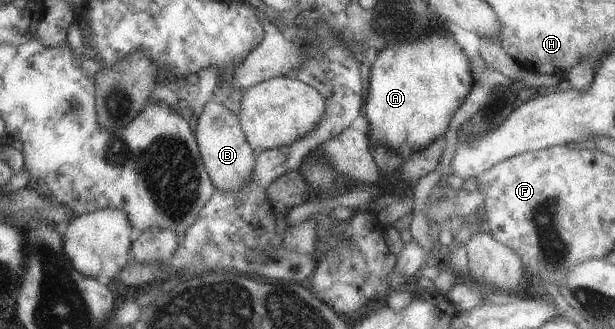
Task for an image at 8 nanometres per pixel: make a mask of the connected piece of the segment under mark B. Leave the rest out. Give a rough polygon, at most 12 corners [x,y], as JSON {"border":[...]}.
{"border":[[218,100],[196,115],[198,154],[214,189],[248,182],[255,153]]}

